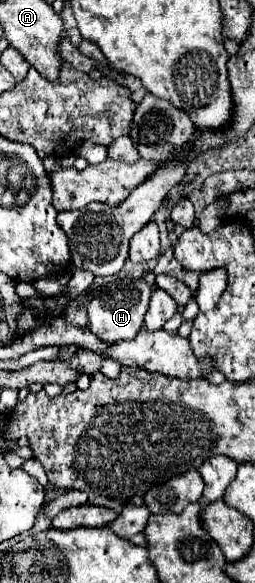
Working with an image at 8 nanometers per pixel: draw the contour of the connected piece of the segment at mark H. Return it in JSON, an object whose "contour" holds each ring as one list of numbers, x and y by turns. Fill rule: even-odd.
{"contour":[[123,278,113,284,103,286,97,290,89,304,89,328,99,340,107,342,119,342,119,340,129,340,137,336,137,332,143,328,143,316,149,308,149,298,151,298,151,286,143,278]]}

